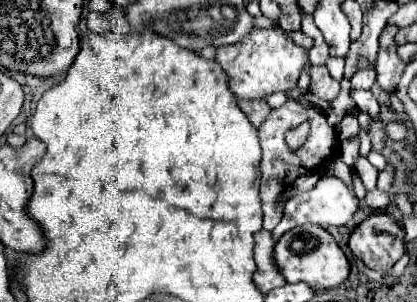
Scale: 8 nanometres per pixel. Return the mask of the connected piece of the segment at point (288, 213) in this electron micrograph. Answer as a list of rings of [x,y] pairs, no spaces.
[[[322,178],[314,190],[310,192],[302,192],[302,194],[296,194],[294,198],[290,198],[286,202],[286,210],[284,210],[284,218],[280,220],[280,224],[272,230],[272,240],[278,242],[284,232],[296,228],[296,226],[302,226],[302,224],[318,224],[318,226],[342,226],[346,224],[354,212],[358,208],[358,200],[356,196],[352,196],[352,192],[346,188],[344,182],[340,182],[338,178]]]

